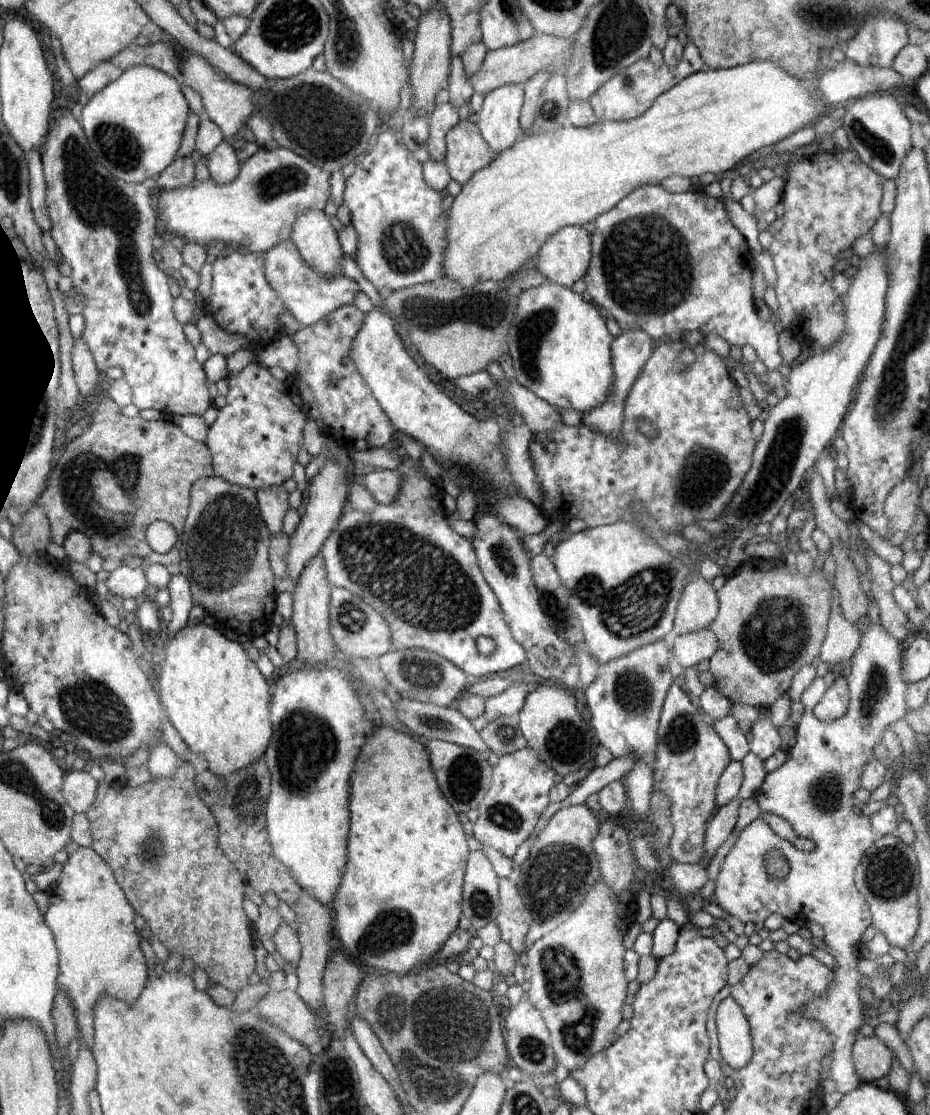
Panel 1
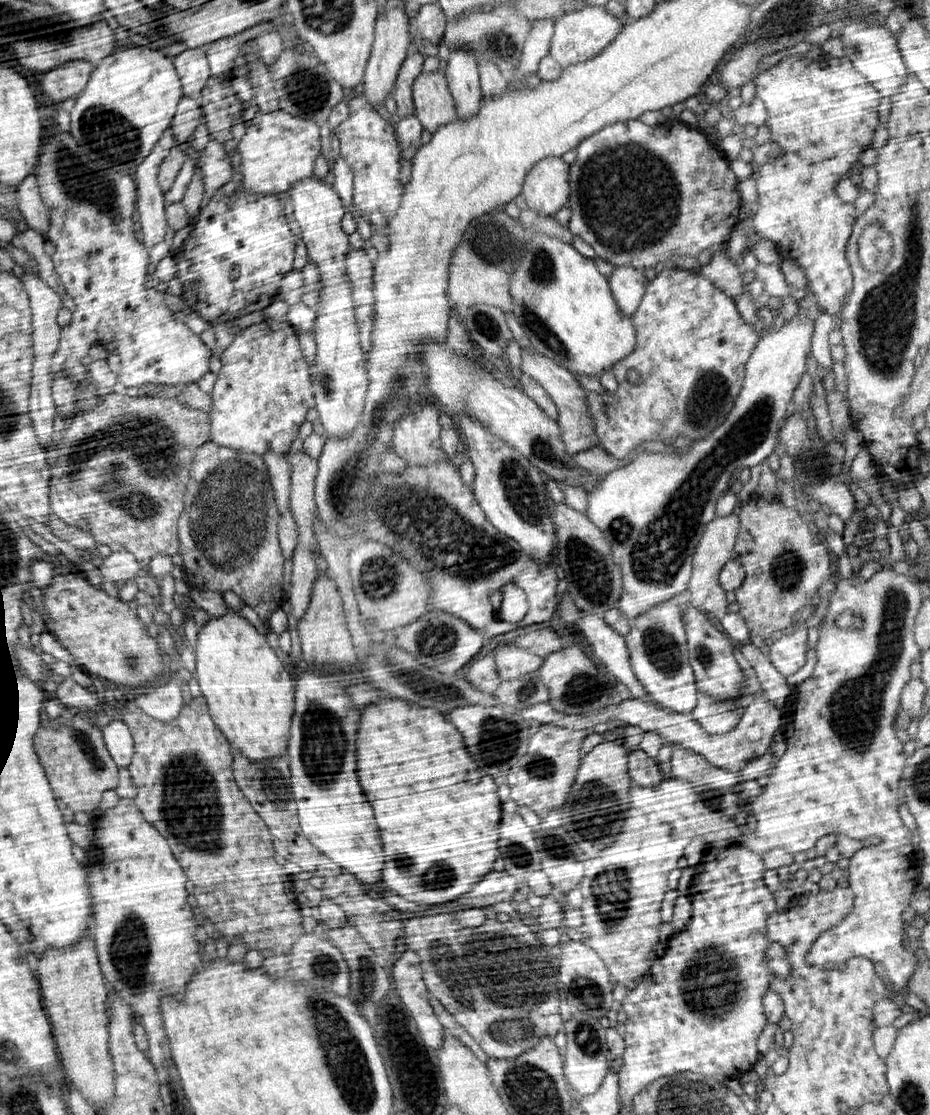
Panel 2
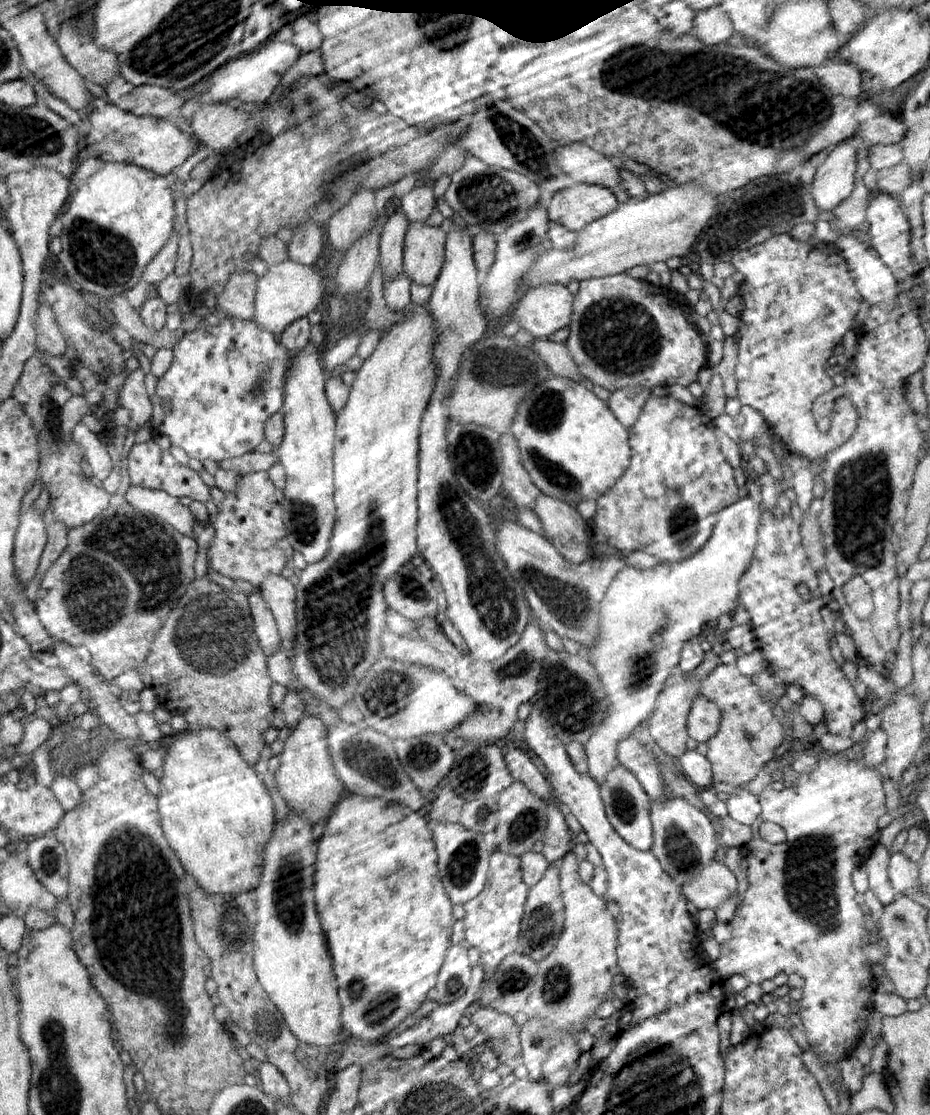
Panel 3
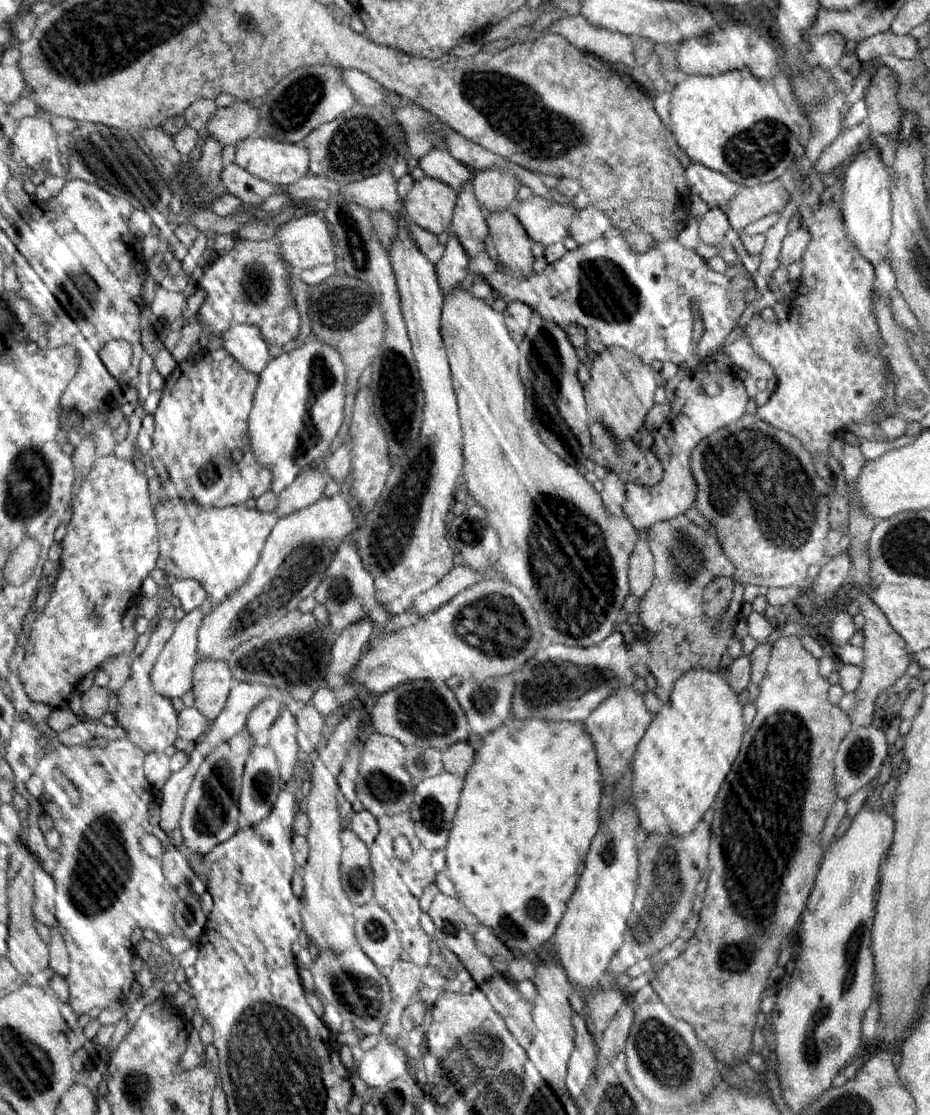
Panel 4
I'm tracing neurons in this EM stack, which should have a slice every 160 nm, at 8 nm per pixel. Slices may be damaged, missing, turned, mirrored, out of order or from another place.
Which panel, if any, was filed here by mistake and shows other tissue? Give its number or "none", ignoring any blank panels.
none

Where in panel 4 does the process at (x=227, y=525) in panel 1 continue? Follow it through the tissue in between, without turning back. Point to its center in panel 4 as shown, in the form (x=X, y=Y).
(x=685, y=559)

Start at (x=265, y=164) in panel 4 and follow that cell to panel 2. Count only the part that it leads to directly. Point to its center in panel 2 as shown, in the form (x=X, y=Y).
(x=581, y=36)

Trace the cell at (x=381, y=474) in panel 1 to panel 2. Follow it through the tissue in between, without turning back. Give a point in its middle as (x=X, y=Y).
(x=417, y=439)

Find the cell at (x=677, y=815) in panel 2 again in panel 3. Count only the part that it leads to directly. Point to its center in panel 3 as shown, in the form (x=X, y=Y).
(x=574, y=977)

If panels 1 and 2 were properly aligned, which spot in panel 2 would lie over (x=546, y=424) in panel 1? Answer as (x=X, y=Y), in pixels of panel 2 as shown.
(x=543, y=365)

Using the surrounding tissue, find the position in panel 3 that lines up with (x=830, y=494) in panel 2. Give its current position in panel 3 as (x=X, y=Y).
(x=797, y=663)

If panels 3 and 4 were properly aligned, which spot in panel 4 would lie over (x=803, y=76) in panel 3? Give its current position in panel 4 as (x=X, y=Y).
(x=56, y=14)

